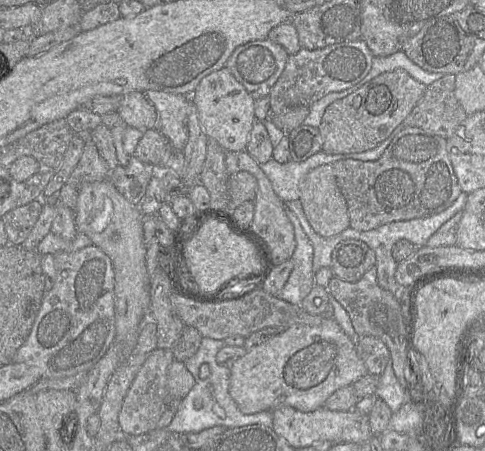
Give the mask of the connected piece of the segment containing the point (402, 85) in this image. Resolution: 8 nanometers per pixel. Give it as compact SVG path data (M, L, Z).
M405 70L384 72L348 96L332 102L318 127L321 150L327 154L351 154L371 150L404 121L426 90Z

